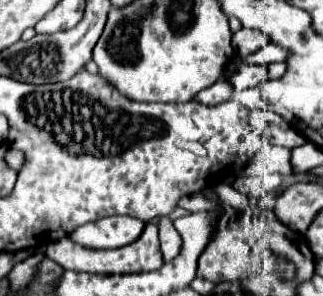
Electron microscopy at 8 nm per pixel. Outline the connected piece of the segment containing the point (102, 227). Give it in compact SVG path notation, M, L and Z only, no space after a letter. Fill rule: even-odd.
M107 217L75 229L71 241L89 249L117 249L133 243L143 227L145 221L135 217Z

